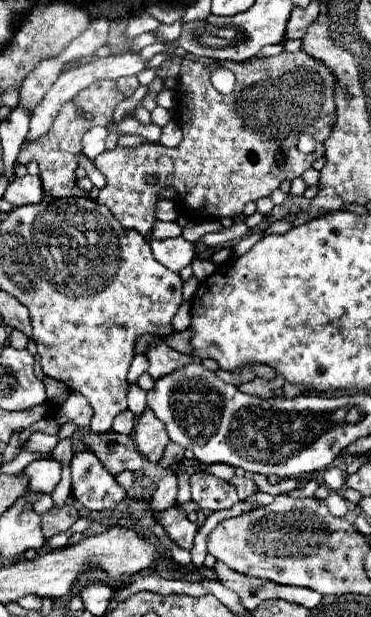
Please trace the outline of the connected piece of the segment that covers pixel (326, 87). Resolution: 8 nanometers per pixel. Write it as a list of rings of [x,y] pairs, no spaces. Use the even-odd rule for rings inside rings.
[[[282,52],[282,54],[278,54],[278,56],[270,56],[270,58],[254,58],[254,60],[246,60],[246,62],[222,62],[222,64],[216,64],[216,66],[212,66],[212,64],[198,64],[198,62],[192,62],[192,60],[182,60],[182,66],[180,66],[180,74],[178,74],[178,86],[176,86],[176,100],[178,102],[182,102],[184,98],[186,98],[186,118],[174,118],[178,124],[180,124],[180,128],[182,128],[182,132],[184,132],[184,138],[182,138],[182,142],[176,146],[176,148],[166,148],[166,146],[162,146],[162,144],[152,144],[152,142],[144,142],[144,144],[140,144],[140,146],[136,146],[136,148],[114,148],[114,150],[104,150],[100,156],[96,156],[94,158],[94,166],[104,174],[104,178],[106,178],[106,186],[104,188],[100,188],[100,194],[98,194],[98,202],[100,204],[106,204],[110,210],[112,210],[112,214],[118,218],[118,222],[124,226],[124,228],[134,228],[134,230],[138,230],[142,236],[146,236],[146,238],[150,238],[150,232],[152,232],[152,228],[154,228],[154,224],[156,224],[156,202],[160,202],[162,200],[162,192],[166,190],[166,188],[172,188],[172,190],[176,190],[176,204],[180,206],[180,214],[182,216],[186,216],[188,220],[194,220],[194,222],[200,222],[200,220],[210,220],[210,218],[214,218],[214,220],[220,220],[220,218],[236,218],[238,214],[242,214],[242,210],[244,210],[244,204],[246,202],[256,202],[258,198],[264,198],[264,196],[270,196],[272,194],[272,190],[276,190],[284,180],[294,180],[294,178],[298,178],[298,176],[302,176],[302,172],[306,172],[312,164],[314,164],[314,160],[318,160],[318,158],[322,158],[322,150],[324,150],[324,140],[330,136],[330,132],[332,132],[332,126],[334,126],[334,120],[336,120],[336,114],[334,114],[334,98],[332,98],[332,92],[334,92],[334,76],[332,76],[332,72],[322,64],[322,62],[318,62],[318,60],[314,60],[312,56],[308,56],[306,52],[298,52],[298,54],[292,54],[292,52]],[[216,66],[224,66],[224,68],[228,68],[228,70],[232,70],[234,74],[236,74],[236,86],[234,86],[234,92],[230,92],[230,94],[220,94],[214,86],[212,86],[212,82],[210,82],[210,72],[216,68]],[[302,134],[310,134],[314,140],[316,140],[316,148],[314,148],[314,152],[310,152],[310,154],[302,154],[302,152],[298,152],[296,150],[296,144],[298,144],[298,138],[302,136]],[[148,178],[156,178],[156,182],[154,184],[150,184],[148,182]]]

